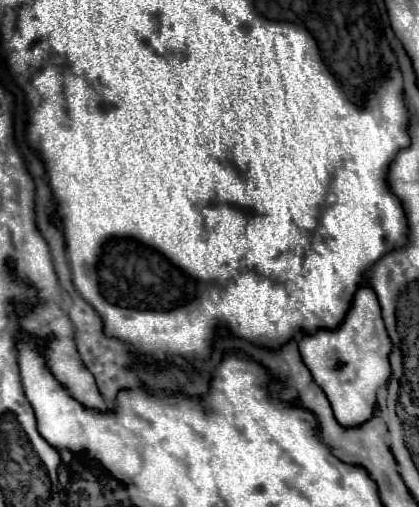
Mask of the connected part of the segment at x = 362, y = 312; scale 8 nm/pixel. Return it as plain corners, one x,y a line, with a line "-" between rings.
360,287
338,329
320,329
314,335
304,335
298,347
316,385
326,393
336,421
342,427
358,427
358,423
366,423
366,419
374,415
378,389
386,387
390,381
388,355
392,351
374,291
370,287

